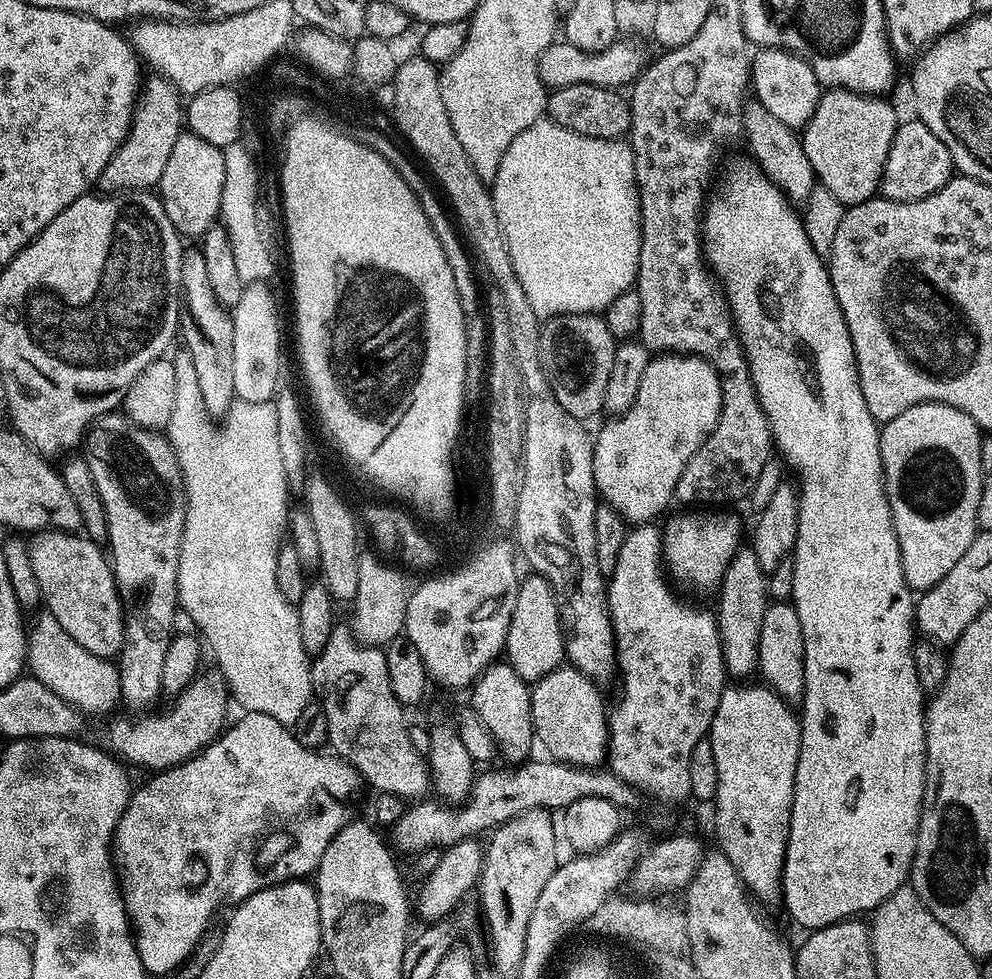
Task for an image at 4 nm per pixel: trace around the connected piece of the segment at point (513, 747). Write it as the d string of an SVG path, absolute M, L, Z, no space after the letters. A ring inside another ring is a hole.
M494 662L471 685L471 707L475 708L478 718L490 730L496 739L496 746L501 757L524 762L529 759L534 735L531 718L531 694L529 681L522 679L506 662Z

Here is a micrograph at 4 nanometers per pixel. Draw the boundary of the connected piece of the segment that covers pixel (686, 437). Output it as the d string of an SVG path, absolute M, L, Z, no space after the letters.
M675 354L657 355L646 366L646 375L642 377L642 382L638 386L634 406L630 406L630 410L626 410L621 416L611 417L607 421L609 424L600 433L595 433L592 465L599 499L610 505L624 521L633 525L655 521L655 516L668 503L673 503L678 478L682 478L686 462L694 458L700 443L714 430L721 410L720 376L703 358Z

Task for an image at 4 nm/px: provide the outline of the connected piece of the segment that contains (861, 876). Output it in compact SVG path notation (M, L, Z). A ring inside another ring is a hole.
M751 167L752 168L734 169L733 172L729 174L728 181L724 184L724 189L722 189L713 200L711 197L711 199L707 201L706 207L702 213L702 243L704 245L704 254L707 263L710 265L715 279L722 285L722 291L728 301L728 308L732 311L732 322L736 325L736 331L740 337L740 345L744 348L744 357L748 360L748 369L750 370L752 381L756 387L758 402L766 414L768 425L772 427L772 443L775 451L779 453L783 463L787 465L789 469L792 467L793 470L804 479L804 485L799 485L798 488L798 507L796 510L796 513L798 514L798 534L796 535L795 549L790 556L794 562L794 590L790 597L790 603L797 610L798 619L802 624L802 634L805 638L805 692L802 701L804 716L802 712L800 753L798 754L798 766L796 767L796 789L794 790L794 802L792 803L792 813L790 814L788 845L786 846L786 854L784 855L784 869L782 870L780 886L782 889L782 905L784 904L785 910L788 911L802 927L808 928L807 930L815 930L817 928L824 928L827 924L837 924L839 920L859 917L861 915L859 912L865 912L865 914L871 913L886 898L890 898L890 894L893 890L905 887L906 881L909 879L912 871L912 859L916 853L916 827L920 824L920 806L924 802L924 751L926 750L924 713L926 711L926 693L920 689L918 670L914 666L914 654L912 653L914 647L914 639L912 640L912 632L914 636L914 592L913 589L909 588L906 578L904 577L904 571L902 570L902 554L900 553L900 547L898 546L898 534L894 530L890 502L888 501L888 495L884 489L884 471L882 470L882 454L880 453L880 428L878 427L878 422L870 414L870 410L866 410L866 398L862 398L860 379L858 378L858 370L856 369L856 355L854 354L854 346L852 345L852 339L850 338L848 327L846 326L846 318L838 306L838 298L834 294L832 280L828 277L825 261L814 250L814 246L810 246L810 238L804 229L803 219L801 219L799 215L796 217L795 214L792 213L793 205L790 203L788 197L781 192L780 187L775 184L773 180L768 179L768 177L760 171L759 167ZM768 284L772 284L772 312L768 309Z

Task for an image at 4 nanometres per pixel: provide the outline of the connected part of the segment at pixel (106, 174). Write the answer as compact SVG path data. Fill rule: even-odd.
M152 74L143 81L132 112L132 125L110 162L102 170L98 188L104 194L119 194L137 190L152 190L157 187L165 173L175 142L182 133L186 116L182 111L182 96L169 80L159 74Z

